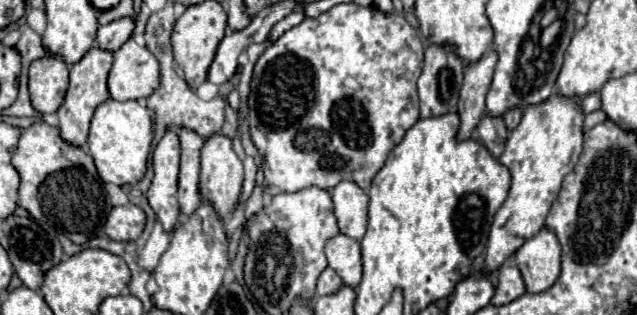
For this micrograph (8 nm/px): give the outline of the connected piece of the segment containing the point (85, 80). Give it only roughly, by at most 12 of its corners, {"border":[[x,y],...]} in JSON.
{"border":[[90,49],[70,67],[56,111],[60,137],[86,145],[92,113],[110,97],[112,53]]}

